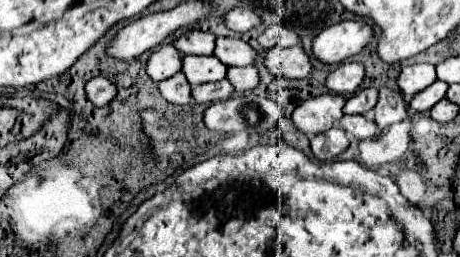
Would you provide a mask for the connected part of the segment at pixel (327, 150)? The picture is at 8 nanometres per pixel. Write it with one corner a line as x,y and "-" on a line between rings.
332,127
330,131
316,133
310,139
310,145
312,145
312,153
318,161
328,161
328,159
334,159
336,155
340,155
348,147
348,137
340,127

